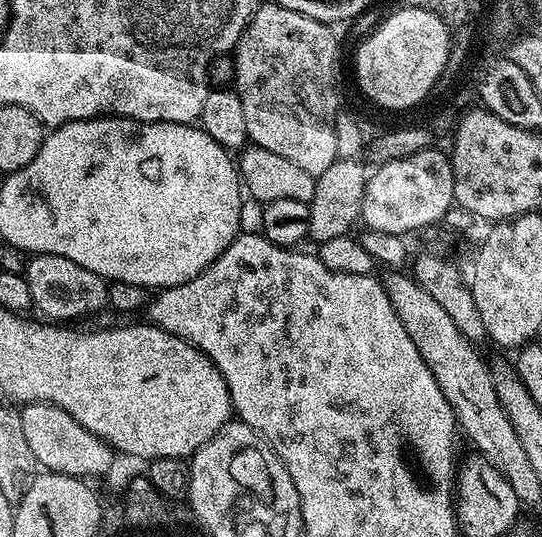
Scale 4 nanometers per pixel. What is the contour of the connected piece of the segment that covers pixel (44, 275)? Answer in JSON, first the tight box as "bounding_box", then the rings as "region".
{"bounding_box":[23,255,108,321],"region":[[[32,255],[27,260],[23,274],[26,285],[30,285],[32,306],[48,321],[74,321],[83,315],[95,316],[108,307],[108,283],[98,273],[74,265],[70,257],[57,255]]]}

